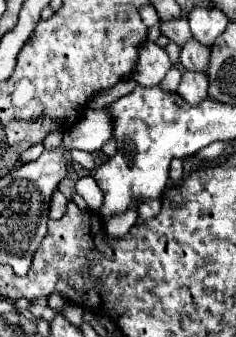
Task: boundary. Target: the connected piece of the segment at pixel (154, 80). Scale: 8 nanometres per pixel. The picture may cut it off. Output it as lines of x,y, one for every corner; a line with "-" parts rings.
144,42
140,46
140,58
134,70
134,80
142,86
156,86
160,84
162,76
170,70
168,54
154,42

